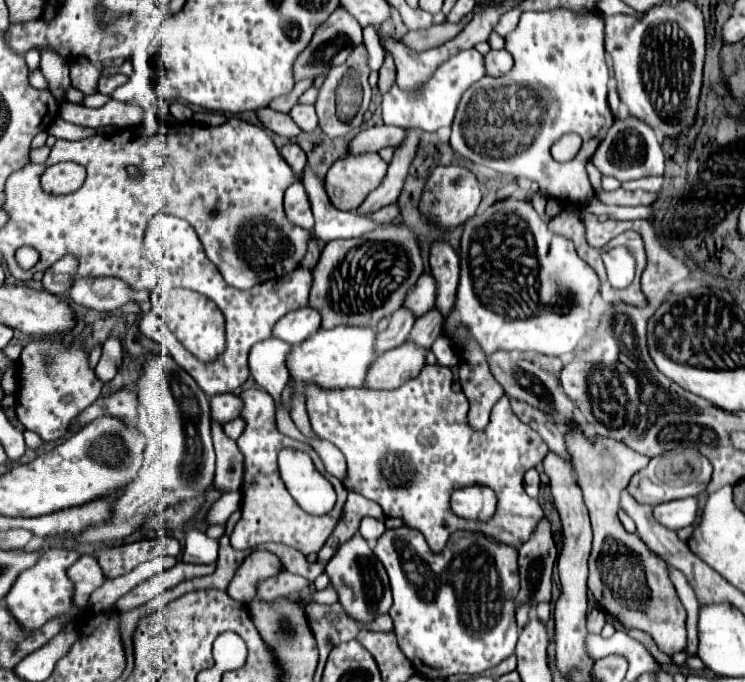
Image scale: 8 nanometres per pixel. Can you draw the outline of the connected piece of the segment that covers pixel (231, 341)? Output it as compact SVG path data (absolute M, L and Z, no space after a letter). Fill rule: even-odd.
M155 214L145 230L143 250L145 250L145 256L153 264L157 264L157 268L161 268L161 278L159 278L159 286L155 290L155 298L151 296L153 308L147 314L143 314L143 318L139 322L139 330L147 338L159 342L161 348L181 368L185 368L195 378L199 388L209 396L233 392L235 388L239 388L249 378L247 356L249 356L249 350L253 348L253 344L271 338L271 330L273 330L275 322L279 318L283 318L287 312L307 306L307 298L309 298L309 290L311 290L311 276L309 276L307 268L297 266L293 272L283 274L277 280L261 282L251 290L237 290L223 280L219 270L215 270L215 264L205 256L203 244L197 238L197 232L191 228L191 224L177 216ZM171 288L195 290L199 294L209 296L209 300L213 300L217 304L217 308L221 308L221 312L225 316L225 338L227 338L225 340L225 344L227 344L225 358L217 358L213 362L201 362L191 352L187 352L187 348L171 334L171 330L163 318L165 310L161 306L163 294L169 292Z

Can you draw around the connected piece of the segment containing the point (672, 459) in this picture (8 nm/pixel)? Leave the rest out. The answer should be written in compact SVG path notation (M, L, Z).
M683 448L677 452L675 450L663 452L655 458L651 458L651 462L631 478L627 492L639 504L657 506L661 502L669 502L669 500L677 500L677 498L699 496L705 490L709 480L711 480L711 464L707 462L707 458L703 458L703 454L699 454L699 450L695 450L695 448Z

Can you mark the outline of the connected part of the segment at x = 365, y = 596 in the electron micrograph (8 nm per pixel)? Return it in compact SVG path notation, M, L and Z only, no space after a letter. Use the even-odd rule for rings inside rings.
M353 536L345 544L339 546L335 556L327 562L325 574L331 580L331 586L335 588L339 596L339 604L343 606L345 614L351 616L357 622L369 624L377 618L377 614L387 614L391 608L391 588L389 578L379 562L379 558L373 554L369 544L363 540L363 536Z

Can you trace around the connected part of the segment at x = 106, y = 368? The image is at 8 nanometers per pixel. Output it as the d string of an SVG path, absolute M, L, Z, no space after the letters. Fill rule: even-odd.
M101 358L99 364L97 364L97 368L95 368L95 376L97 376L103 384L107 384L109 380L115 378L115 366L111 366L111 362L107 362L107 358Z

